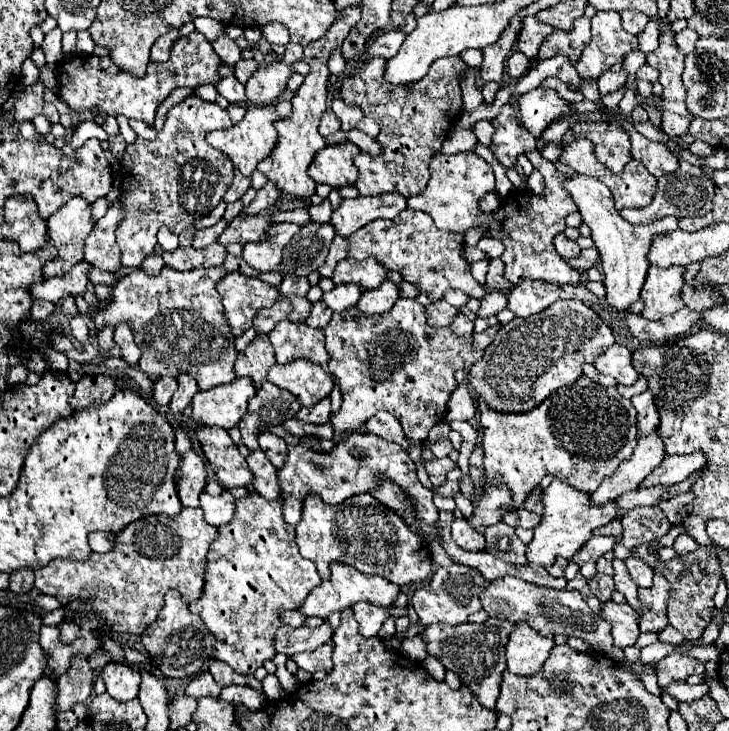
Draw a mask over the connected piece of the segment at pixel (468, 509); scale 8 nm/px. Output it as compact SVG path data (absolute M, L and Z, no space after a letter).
M456 493L454 501L456 501L456 507L460 509L462 517L464 517L464 519L470 519L470 517L472 517L472 513L474 513L474 505L472 505L472 503L462 495L462 493Z

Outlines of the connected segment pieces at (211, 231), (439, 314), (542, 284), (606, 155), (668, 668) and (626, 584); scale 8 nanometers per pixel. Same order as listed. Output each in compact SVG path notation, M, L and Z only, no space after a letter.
M220 219L214 227L208 227L208 229L198 231L196 237L194 237L194 241L192 241L192 247L194 247L194 249L204 249L204 247L216 243L218 237L220 237L220 233L222 233L226 227L228 227L228 221L226 221L226 219Z
M444 299L428 305L428 323L430 325L452 325L456 313L460 313L460 309L448 305Z
M522 281L512 287L508 295L508 309L516 313L516 317L528 317L532 313L540 313L548 305L558 299L578 299L588 303L600 303L606 307L604 299L596 299L584 285L554 285L546 281Z
M576 123L572 131L594 143L596 159L614 175L624 171L624 165L630 161L630 137L622 127L610 127L608 123Z
M674 651L674 653L670 653L668 657L664 657L662 661L656 663L656 673L658 673L658 685L666 687L670 681L682 681L692 673L704 675L706 663Z
M616 559L614 561L614 581L616 581L616 589L626 597L628 605L636 611L636 613L642 613L642 607L640 607L640 599L638 599L638 585L632 581L630 573L628 573L628 567L624 565L622 559Z

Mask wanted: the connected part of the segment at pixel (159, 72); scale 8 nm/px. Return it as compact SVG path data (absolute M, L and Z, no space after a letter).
M192 31L190 35L180 37L172 49L170 49L170 59L166 63L148 63L144 77L136 77L118 65L110 57L98 57L98 55L74 55L62 59L62 63L56 67L58 75L58 91L60 97L68 103L68 107L76 113L88 111L90 107L98 107L106 115L124 115L128 119L140 119L148 125L152 125L156 117L158 105L168 97L168 93L176 87L198 87L204 83L218 85L220 83L220 73L218 69L222 67L222 59L216 55L212 49L212 43L200 33Z

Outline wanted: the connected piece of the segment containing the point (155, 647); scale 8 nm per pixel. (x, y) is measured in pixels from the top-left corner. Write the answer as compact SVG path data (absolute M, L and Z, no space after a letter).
M172 589L166 593L166 605L160 611L156 623L152 623L150 629L146 629L142 635L142 643L166 677L192 677L208 671L208 661L214 655L216 637L208 631L202 617L190 611L190 605L182 599L182 595Z

